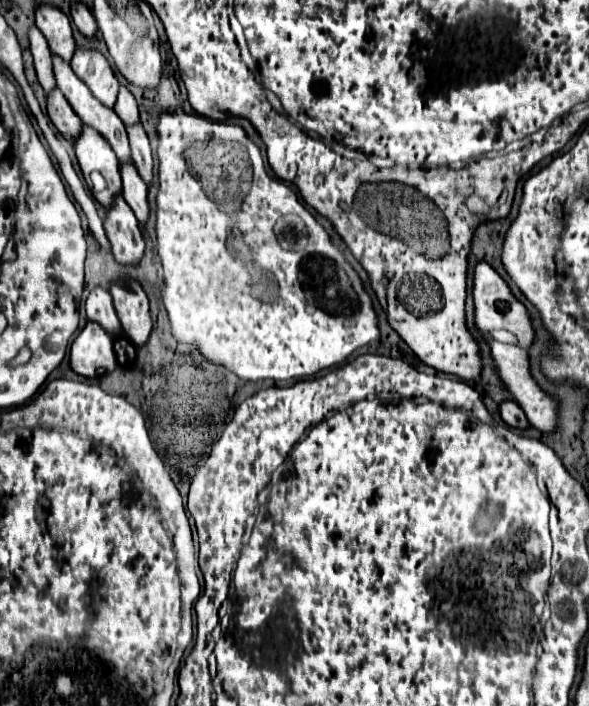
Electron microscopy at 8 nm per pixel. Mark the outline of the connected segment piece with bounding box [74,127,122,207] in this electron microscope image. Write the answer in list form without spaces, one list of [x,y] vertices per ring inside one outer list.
[[[82,127],[80,135],[76,137],[74,149],[76,149],[76,157],[80,163],[82,175],[90,189],[92,189],[92,181],[90,181],[92,171],[100,171],[102,177],[106,179],[106,189],[92,191],[92,195],[104,207],[110,207],[112,197],[122,191],[120,169],[118,169],[120,163],[118,163],[116,155],[112,155],[112,147],[108,147],[108,143],[104,143],[104,137],[98,131],[92,131],[92,127]]]

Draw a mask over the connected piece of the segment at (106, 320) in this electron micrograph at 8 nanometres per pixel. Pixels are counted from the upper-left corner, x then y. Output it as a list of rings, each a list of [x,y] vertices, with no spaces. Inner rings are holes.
[[[94,287],[86,299],[86,315],[90,321],[96,321],[100,323],[110,335],[118,335],[122,333],[122,327],[120,327],[120,321],[118,321],[118,315],[114,311],[114,305],[112,305],[112,297],[110,293],[104,289],[104,287]]]

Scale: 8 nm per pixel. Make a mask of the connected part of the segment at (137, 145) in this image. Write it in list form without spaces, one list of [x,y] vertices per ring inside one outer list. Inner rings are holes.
[[[132,123],[132,127],[126,127],[128,139],[130,139],[130,151],[132,161],[138,167],[140,177],[150,183],[152,181],[152,155],[150,155],[150,143],[146,137],[146,131],[142,129],[142,123]]]

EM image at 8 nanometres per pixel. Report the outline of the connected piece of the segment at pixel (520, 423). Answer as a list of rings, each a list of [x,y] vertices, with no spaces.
[[[502,401],[500,403],[500,417],[510,425],[510,427],[520,427],[526,429],[528,421],[524,411],[514,403],[514,401]]]

